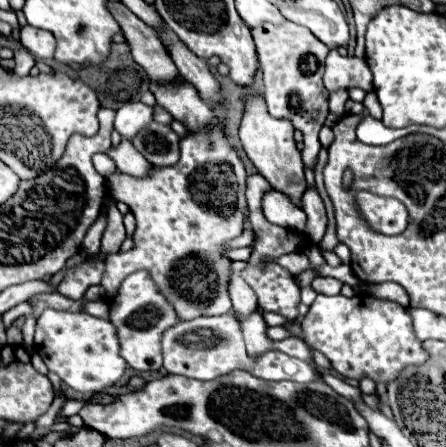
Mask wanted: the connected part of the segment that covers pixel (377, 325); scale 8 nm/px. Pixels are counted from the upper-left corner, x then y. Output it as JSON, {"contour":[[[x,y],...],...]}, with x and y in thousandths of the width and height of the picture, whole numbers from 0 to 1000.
{"contour":[[[717,658],[677,716],[673,752],[704,783],[722,787],[767,846],[834,846],[843,859],[874,859],[910,819],[951,814],[964,796],[933,756],[919,689],[834,658],[789,667]]]}

